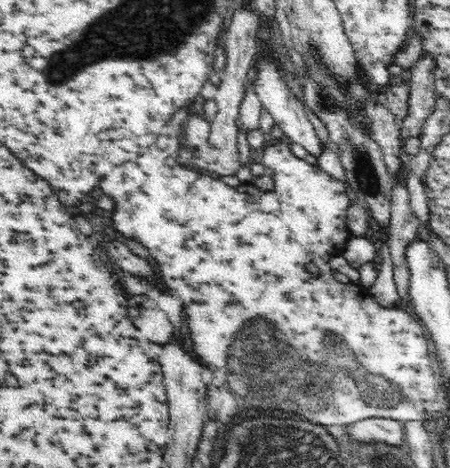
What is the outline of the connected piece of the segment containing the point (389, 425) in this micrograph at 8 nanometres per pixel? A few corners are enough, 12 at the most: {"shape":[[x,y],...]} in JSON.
{"shape":[[378,416],[350,426],[358,442],[403,442],[402,422]]}

